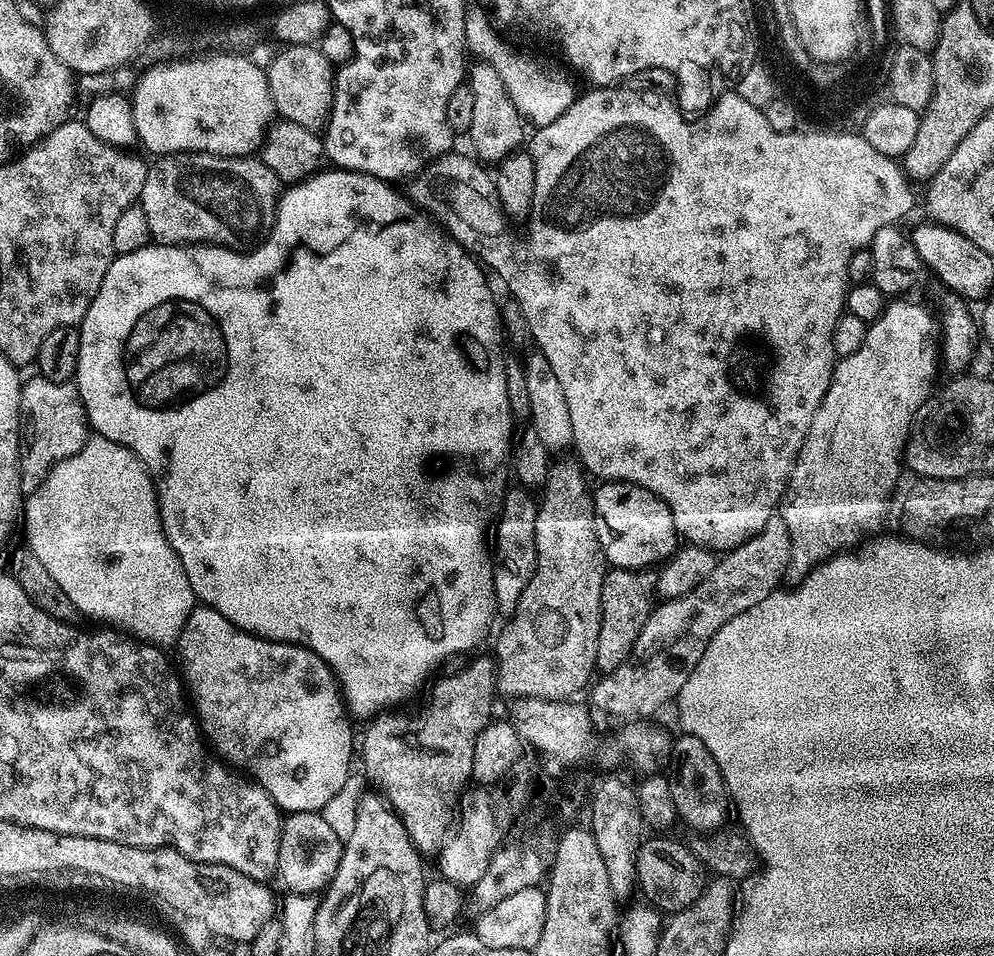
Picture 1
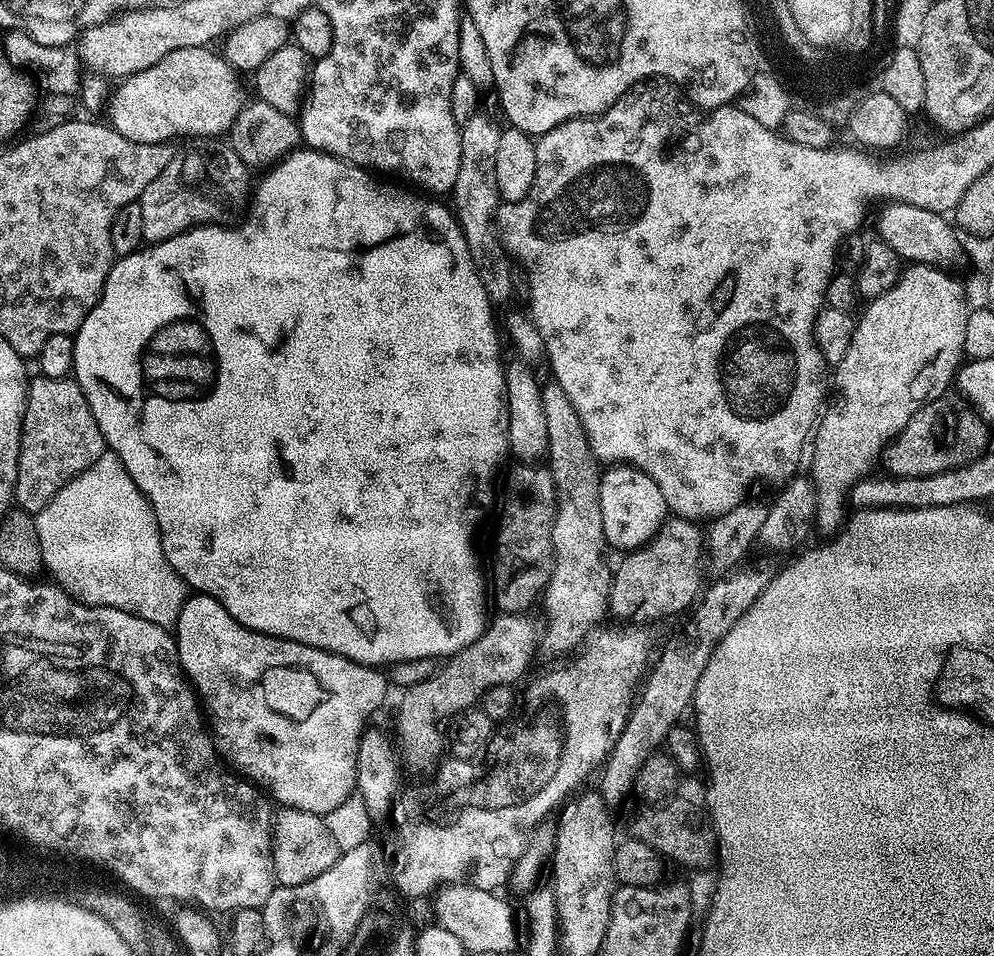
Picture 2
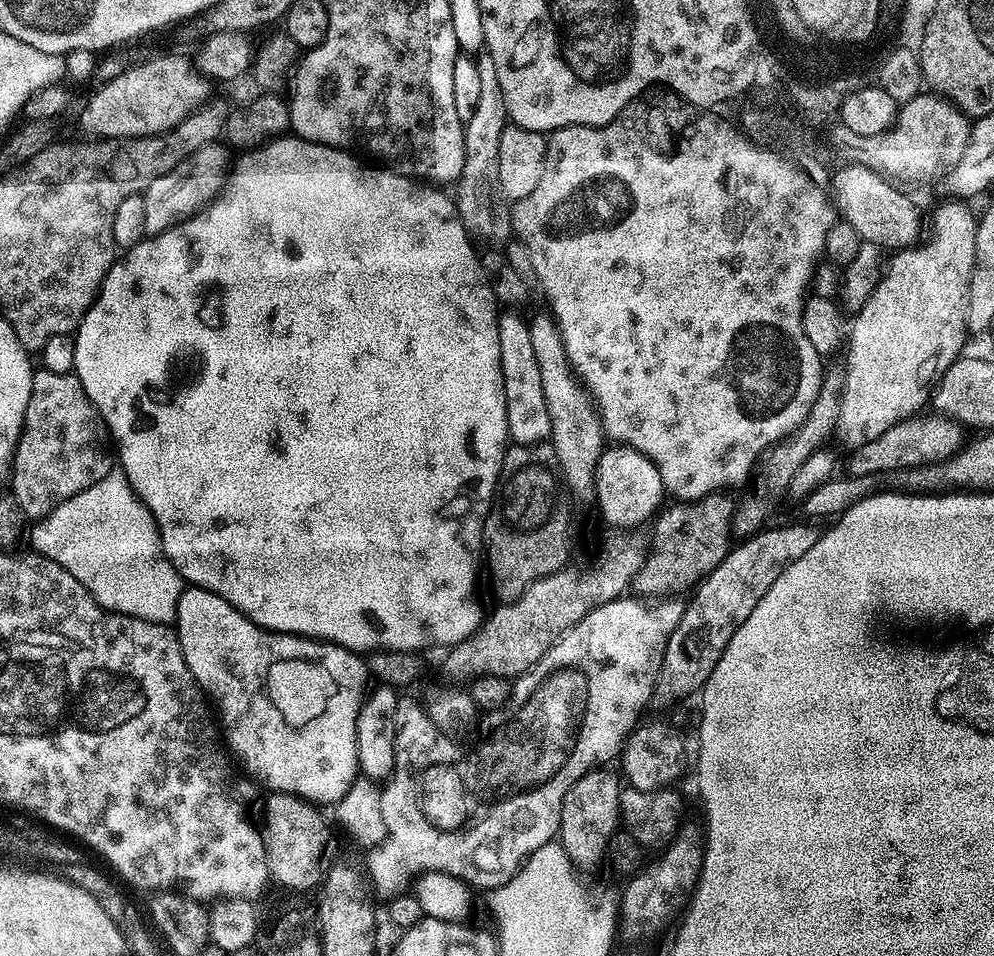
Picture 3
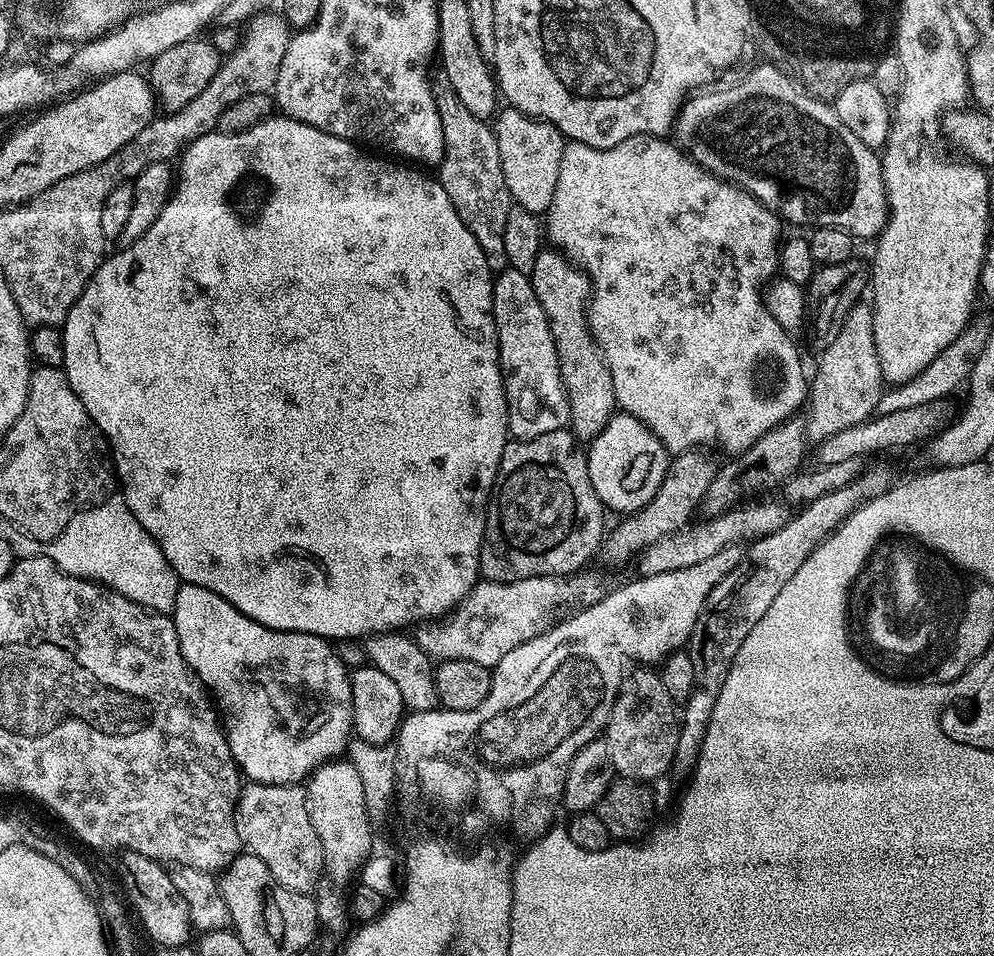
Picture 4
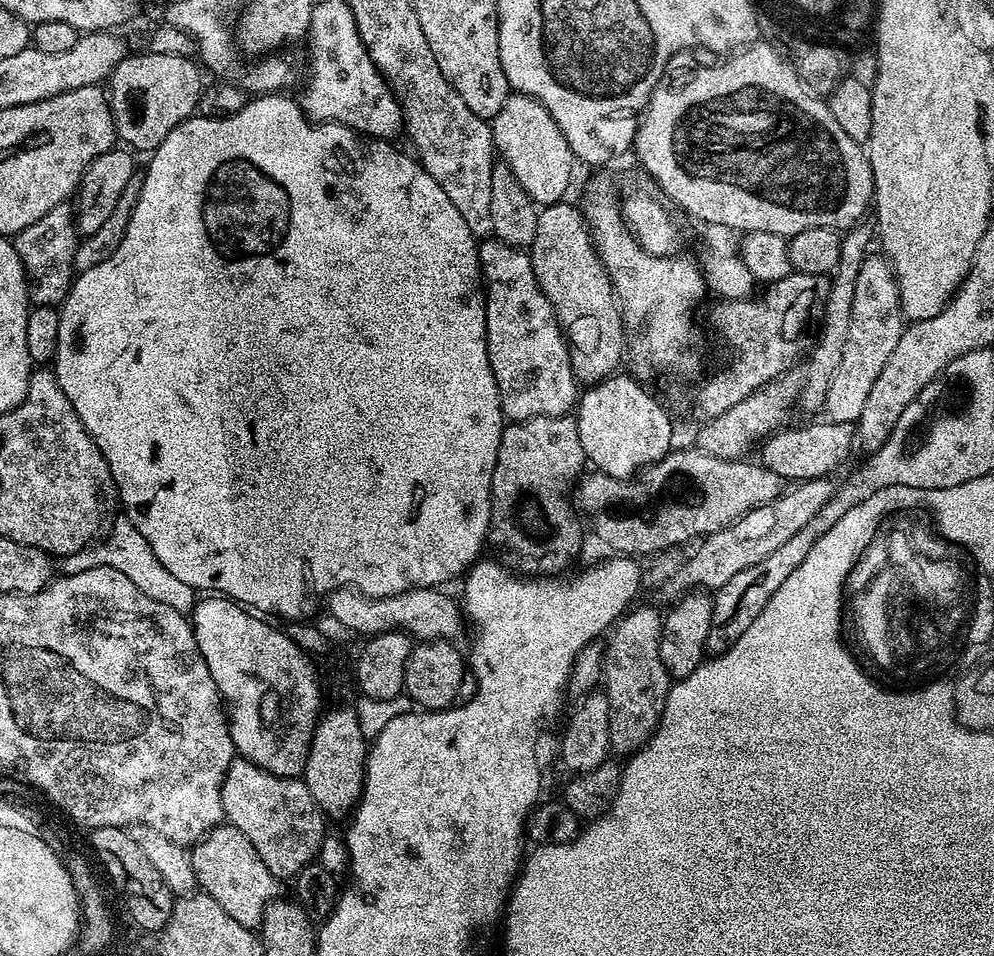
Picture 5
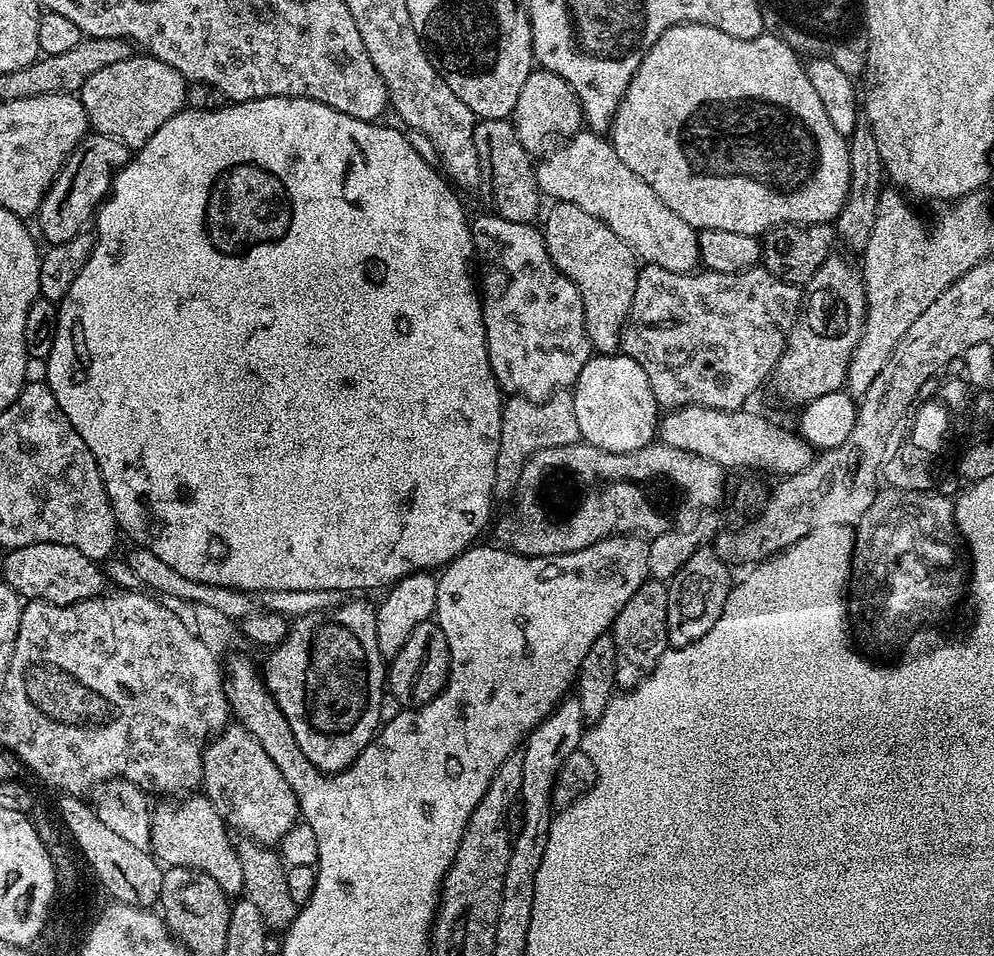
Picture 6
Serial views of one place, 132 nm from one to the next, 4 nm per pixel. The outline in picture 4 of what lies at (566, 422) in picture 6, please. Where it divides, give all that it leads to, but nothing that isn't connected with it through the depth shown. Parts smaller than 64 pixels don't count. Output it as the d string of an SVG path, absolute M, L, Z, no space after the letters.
M559 428L550 434L538 434L538 438L530 438L529 440L509 439L507 446L504 447L504 453L496 471L496 484L492 487L492 495L488 502L488 521L484 527L484 545L480 548L480 576L483 579L502 582L503 584L518 582L522 578L538 578L539 576L571 577L584 568L582 567L583 564L595 552L597 555L601 551L602 541L606 536L604 516L606 517L606 509L600 503L598 494L594 494L594 486L590 482L587 455L582 451L581 445L577 443L568 428Z

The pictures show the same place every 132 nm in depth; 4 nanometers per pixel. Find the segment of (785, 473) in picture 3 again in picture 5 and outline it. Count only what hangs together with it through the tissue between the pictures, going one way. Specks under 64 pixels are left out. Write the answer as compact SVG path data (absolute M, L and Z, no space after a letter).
M869 254L862 262L862 270L858 270L858 282L854 285L854 304L850 306L846 351L830 382L830 390L826 390L823 411L828 412L829 421L843 424L859 421L866 397L874 387L878 374L882 374L882 366L886 366L894 346L898 346L898 338L902 338L905 327L896 275L892 273L892 268L883 255Z

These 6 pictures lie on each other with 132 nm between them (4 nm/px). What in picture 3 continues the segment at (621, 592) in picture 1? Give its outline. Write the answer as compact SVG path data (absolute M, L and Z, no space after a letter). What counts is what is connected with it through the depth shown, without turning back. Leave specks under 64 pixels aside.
M724 490L712 492L701 500L673 503L673 508L663 511L654 545L642 570L635 576L633 589L639 595L662 598L682 594L702 582L726 559L734 540L732 519L738 505L728 496L731 495Z

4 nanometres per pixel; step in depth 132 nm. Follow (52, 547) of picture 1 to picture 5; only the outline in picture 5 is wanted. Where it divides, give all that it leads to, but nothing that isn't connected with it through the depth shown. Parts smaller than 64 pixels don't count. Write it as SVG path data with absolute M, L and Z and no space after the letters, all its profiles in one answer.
M126 518L117 519L103 539L85 548L83 552L63 557L62 564L65 573L80 572L88 565L97 564L122 570L122 574L126 574L126 578L130 578L130 582L134 582L134 586L138 586L138 590L142 590L146 598L154 598L154 602L163 602L164 605L170 606L170 610L185 614L191 613L198 599L195 588L186 586L186 582L181 582L179 578L174 578L174 574L170 574L170 570L166 570L166 566L162 566L162 562L154 558L154 550L150 550L146 538L142 538L142 534L138 534L136 527Z

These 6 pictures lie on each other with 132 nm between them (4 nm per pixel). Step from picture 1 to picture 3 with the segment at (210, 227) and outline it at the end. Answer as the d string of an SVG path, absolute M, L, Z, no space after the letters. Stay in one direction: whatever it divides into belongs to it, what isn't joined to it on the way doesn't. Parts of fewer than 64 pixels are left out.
M220 142L202 146L202 150L178 162L178 166L170 170L170 174L162 174L162 178L154 178L154 182L146 186L146 190L142 193L146 202L145 237L156 236L159 232L165 232L168 228L181 224L189 216L195 216L215 197L226 179L226 167L230 162L227 151L229 152L229 149Z

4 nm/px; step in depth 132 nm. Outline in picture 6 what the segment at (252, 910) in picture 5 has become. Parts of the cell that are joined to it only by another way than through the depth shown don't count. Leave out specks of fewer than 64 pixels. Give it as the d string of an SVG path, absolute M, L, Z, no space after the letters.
M188 794L183 799L164 798L161 801L161 804L157 803L152 810L152 847L150 849L152 855L161 865L169 868L202 870L202 874L210 874L210 878L214 878L214 882L218 882L218 886L222 886L225 896L239 897L244 891L242 862L238 862L236 845L233 837L228 837L230 828L224 823L222 814L218 814L218 810L203 794Z

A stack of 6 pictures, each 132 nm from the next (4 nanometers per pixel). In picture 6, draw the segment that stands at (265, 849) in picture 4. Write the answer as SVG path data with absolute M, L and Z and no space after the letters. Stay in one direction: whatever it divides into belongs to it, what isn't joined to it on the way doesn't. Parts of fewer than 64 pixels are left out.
M239 722L229 723L204 747L202 792L222 814L225 824L235 831L237 828L241 837L257 840L259 844L279 845L280 839L301 819L290 782L282 778L270 754L258 746L258 738Z

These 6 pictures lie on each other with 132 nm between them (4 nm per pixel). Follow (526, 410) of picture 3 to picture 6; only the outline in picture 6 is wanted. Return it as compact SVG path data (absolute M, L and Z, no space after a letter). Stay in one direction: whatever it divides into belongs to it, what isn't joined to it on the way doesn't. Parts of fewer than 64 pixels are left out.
M495 214L471 221L474 264L478 269L478 291L484 329L488 339L488 361L501 393L545 400L575 385L582 366L593 355L592 343L584 329L582 298L576 287L557 270L548 253L543 231L535 223L506 222Z

